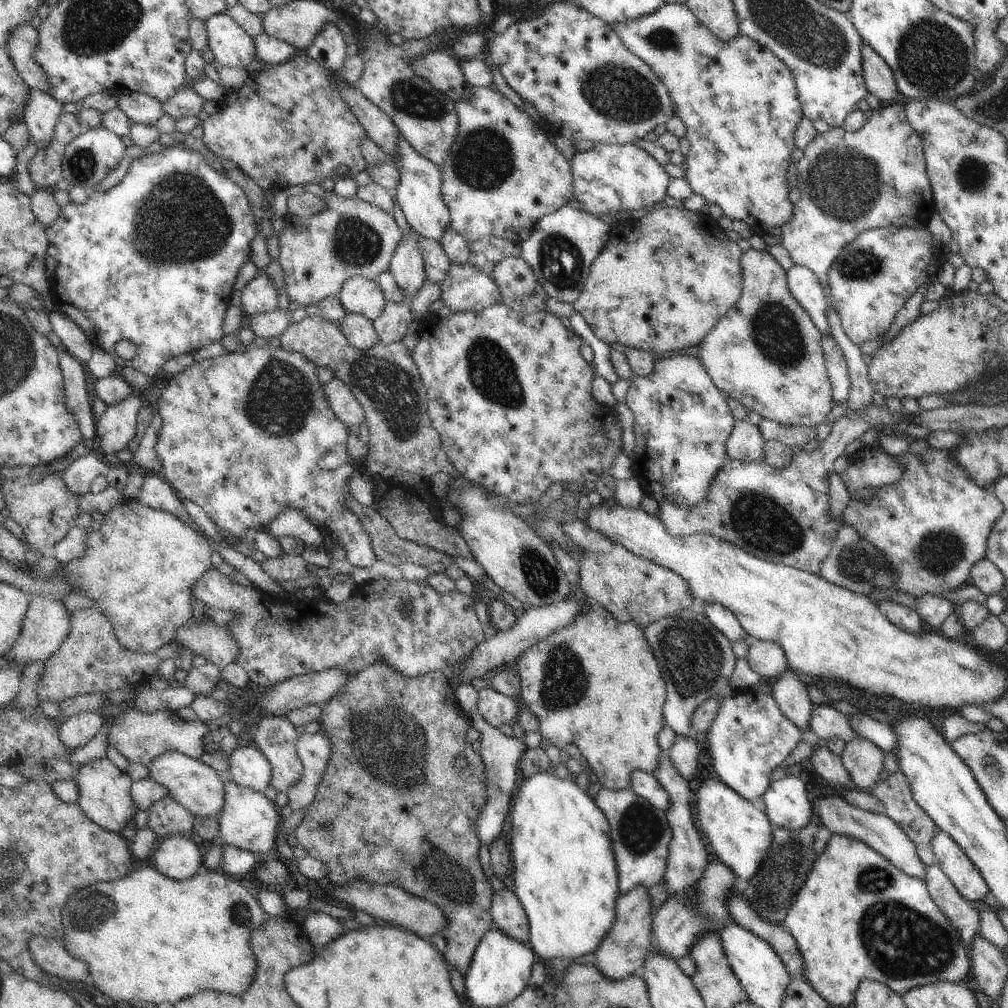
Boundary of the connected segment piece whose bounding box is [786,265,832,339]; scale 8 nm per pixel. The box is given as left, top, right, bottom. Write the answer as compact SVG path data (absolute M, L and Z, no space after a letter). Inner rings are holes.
M794 265L786 271L786 275L790 293L808 312L822 339L824 336L832 336L830 320L828 320L828 302L816 274L813 274L806 266Z

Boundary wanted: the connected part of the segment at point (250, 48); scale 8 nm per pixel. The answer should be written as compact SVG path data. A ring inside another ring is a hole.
M214 14L206 21L208 47L218 64L246 69L256 56L256 38L228 14Z

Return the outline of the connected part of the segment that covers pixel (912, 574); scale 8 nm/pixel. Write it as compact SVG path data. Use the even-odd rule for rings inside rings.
M928 448L920 456L908 451L898 456L898 462L904 468L902 480L894 486L878 488L868 502L851 498L844 523L856 528L864 540L872 542L888 558L890 570L896 574L893 591L906 592L914 598L931 594L942 597L944 592L969 583L972 566L985 558L988 536L996 520L1002 516L1004 506L991 489L980 488L972 482L968 472L958 466L954 449Z

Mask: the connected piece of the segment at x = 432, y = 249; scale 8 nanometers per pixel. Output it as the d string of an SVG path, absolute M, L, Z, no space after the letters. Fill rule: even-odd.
M419 236L418 241L426 281L430 280L430 282L434 282L434 284L441 283L442 280L444 280L444 276L448 274L448 270L450 270L451 262L448 256L436 240Z

